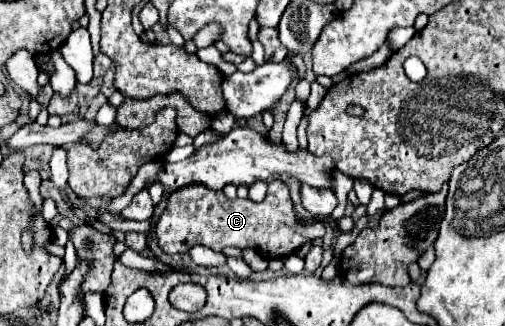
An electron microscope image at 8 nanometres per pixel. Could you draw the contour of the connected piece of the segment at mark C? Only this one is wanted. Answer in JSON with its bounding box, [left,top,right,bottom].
[155,180,325,258]

